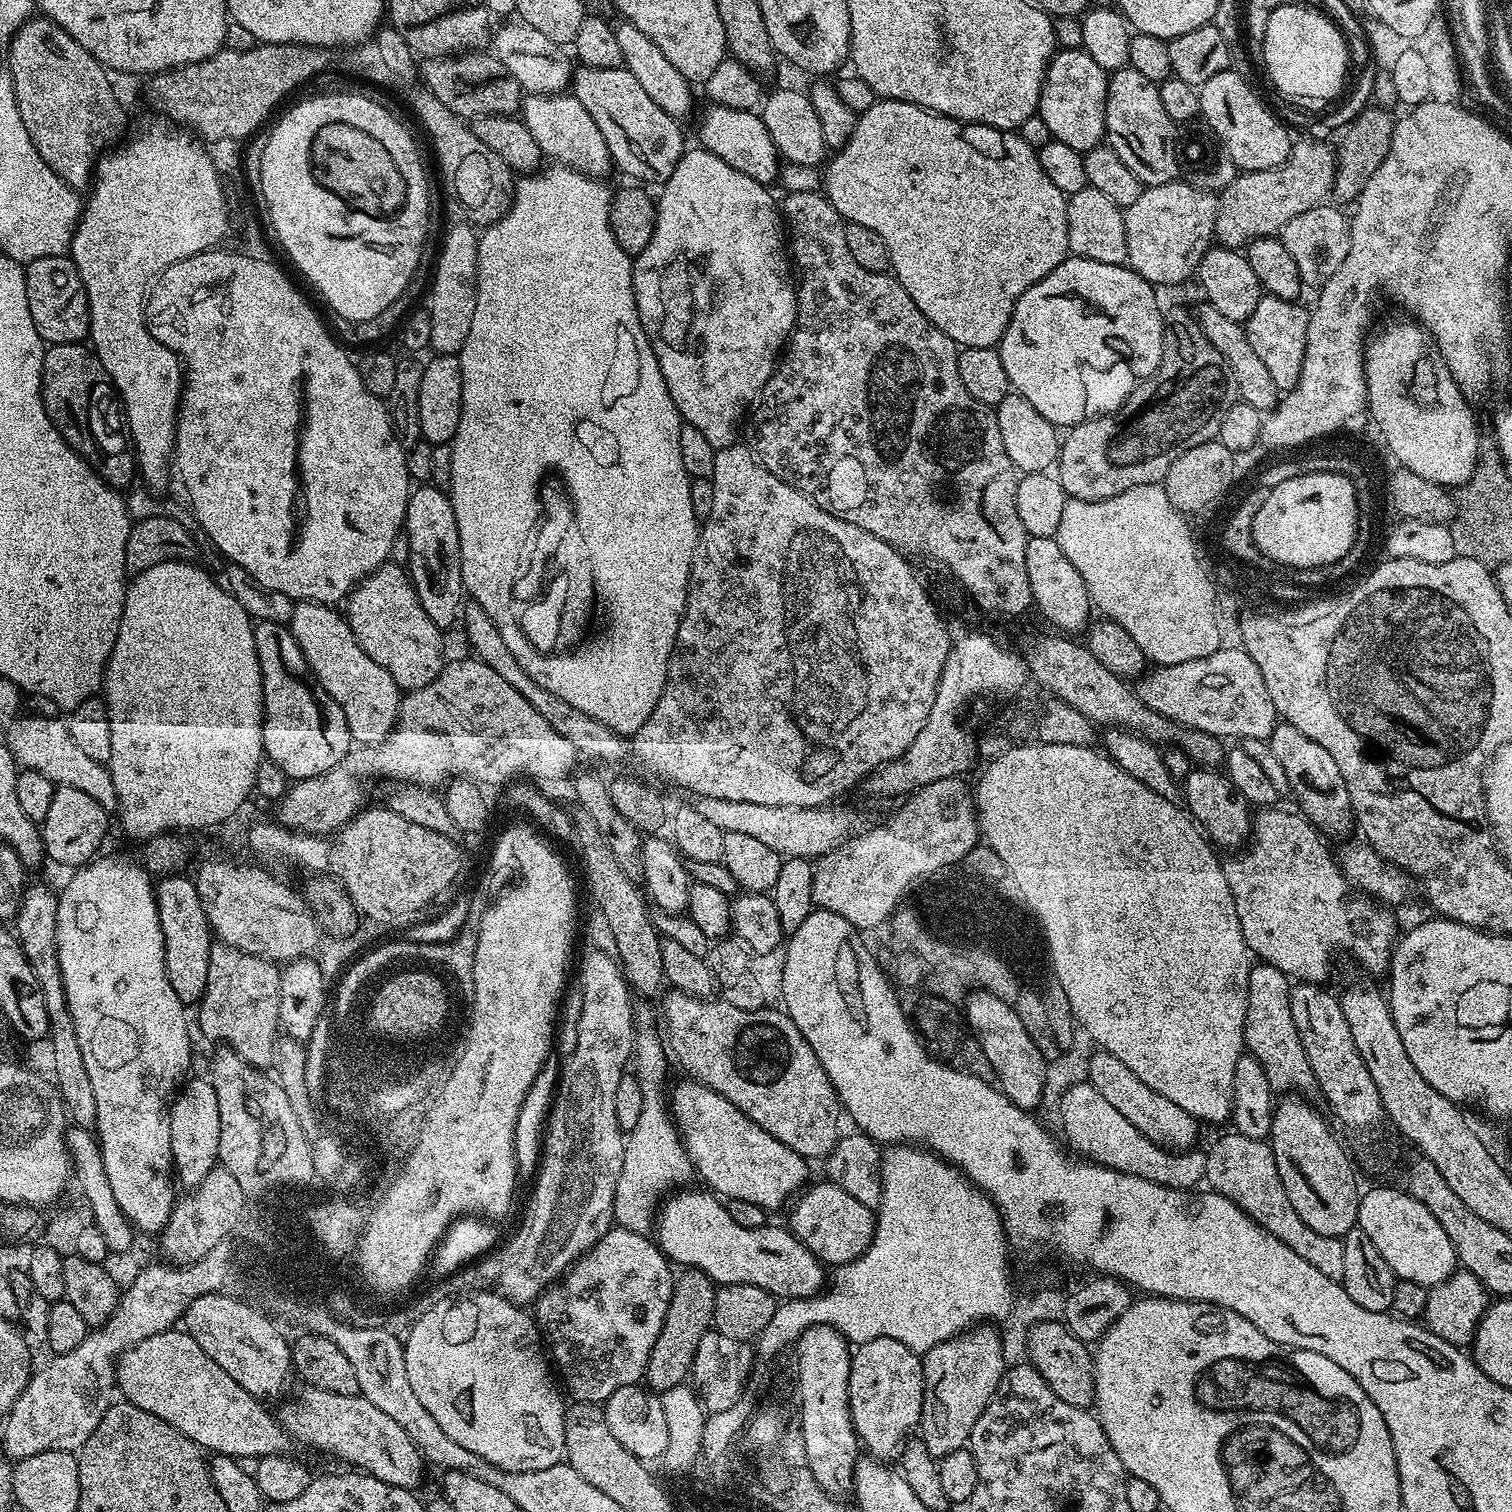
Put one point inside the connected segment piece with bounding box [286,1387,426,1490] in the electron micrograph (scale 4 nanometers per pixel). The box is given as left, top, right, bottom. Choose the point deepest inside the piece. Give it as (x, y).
(350, 1427)

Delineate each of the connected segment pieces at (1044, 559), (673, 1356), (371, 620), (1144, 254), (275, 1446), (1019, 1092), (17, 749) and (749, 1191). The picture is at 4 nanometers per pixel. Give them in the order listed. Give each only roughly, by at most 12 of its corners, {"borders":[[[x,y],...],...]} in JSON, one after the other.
{"borders":[[[1029,536],[1035,607],[1064,634],[1083,633],[1094,605],[1082,574],[1050,536]],[[675,1277],[643,1379],[656,1394],[689,1379],[712,1328],[717,1285]],[[401,565],[349,592],[354,638],[399,688],[446,663],[442,630]],[[1181,182],[1123,209],[1127,267],[1153,286],[1195,273],[1218,196]],[[186,1330],[116,1364],[123,1399],[212,1454],[289,1433]],[[972,993],[973,1036],[998,1087],[1035,1109],[1050,1064],[1014,1008]],[[65,719],[11,725],[19,767],[119,807],[107,765],[76,745]],[[684,1078],[670,1116],[713,1193],[776,1208],[808,1164]]]}

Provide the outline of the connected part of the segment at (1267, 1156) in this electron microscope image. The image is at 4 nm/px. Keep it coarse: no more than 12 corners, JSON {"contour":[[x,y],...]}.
{"contour":[[1224,1136],[1204,1180],[1314,1270],[1340,1282],[1346,1250],[1290,1206],[1271,1143]]}

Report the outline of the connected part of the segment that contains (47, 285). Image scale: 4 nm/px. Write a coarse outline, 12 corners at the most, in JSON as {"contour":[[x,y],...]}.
{"contour":[[67,255],[27,264],[45,345],[88,336],[88,299]]}

